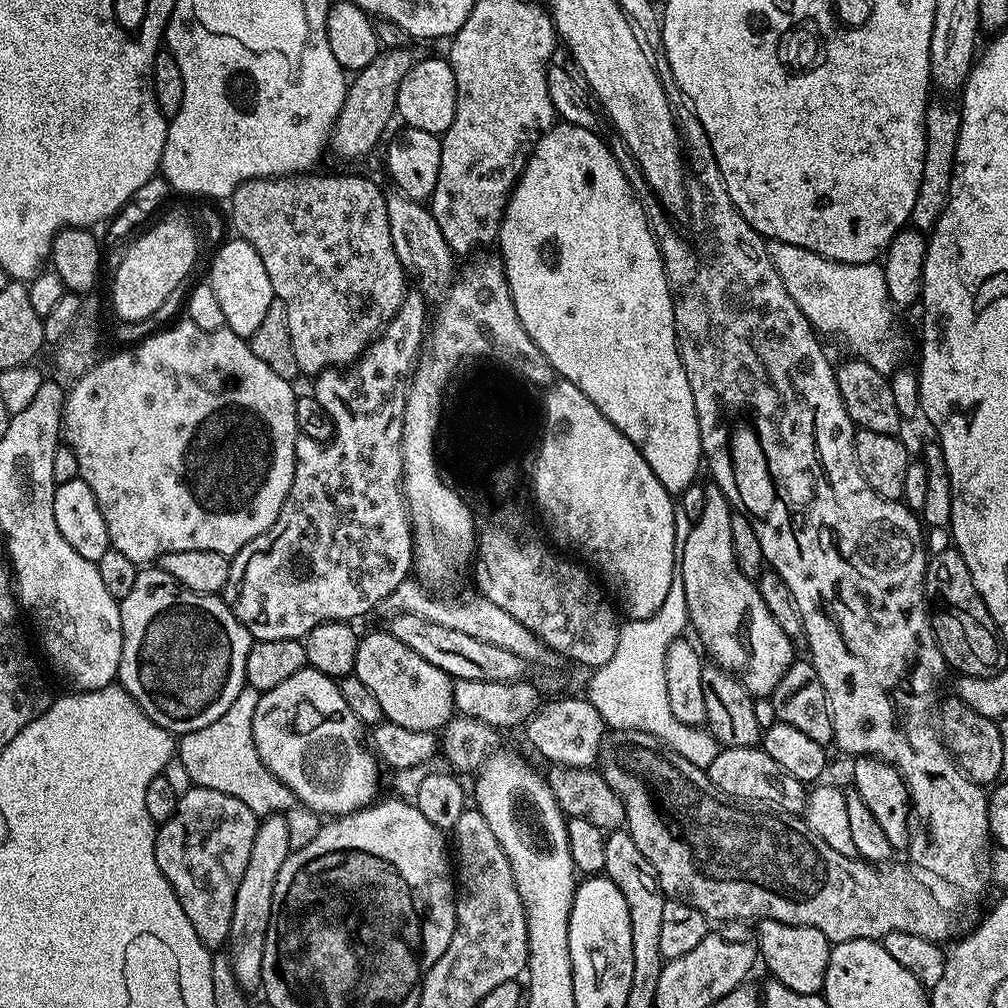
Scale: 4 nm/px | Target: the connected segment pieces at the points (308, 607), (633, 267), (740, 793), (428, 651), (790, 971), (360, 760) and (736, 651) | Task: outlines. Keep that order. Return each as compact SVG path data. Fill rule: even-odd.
M409 290L404 293L404 301L394 314L394 318L389 324L385 324L380 335L369 344L363 356L347 369L348 372L343 376L343 371L335 368L327 368L315 377L314 394L322 406L326 406L326 414L334 422L332 439L328 443L320 443L314 438L306 438L297 435L295 442L295 470L294 482L290 486L290 494L286 494L286 502L270 530L258 534L242 550L238 550L236 555L230 560L230 574L226 578L226 586L222 593L222 599L230 606L230 610L246 626L246 630L253 638L258 640L300 640L314 626L318 626L327 620L342 620L345 622L355 621L355 616L364 616L368 611L379 609L380 603L397 588L403 580L409 579L410 573L414 568L414 549L412 547L412 521L408 518L408 504L404 500L402 485L404 483L404 459L402 458L402 426L404 425L404 415L406 414L406 402L408 401L408 386L412 378L412 373L416 367L417 360L420 359L420 350L424 346L426 339L426 329L430 324L430 308L424 296L418 290Z
M563 122L553 123L552 127L540 137L532 149L532 155L528 157L524 173L516 182L516 187L512 190L512 197L508 200L508 205L504 211L504 221L500 223L500 244L499 259L504 266L506 282L514 302L514 310L530 338L546 354L550 362L553 373L559 379L574 382L606 418L646 458L650 470L662 482L662 486L667 492L679 494L694 483L697 483L696 476L702 472L702 453L700 450L700 431L698 430L698 414L694 410L694 394L690 390L690 382L686 378L686 370L682 366L680 349L676 345L676 305L674 303L674 293L670 287L668 272L664 268L664 258L660 254L660 246L656 242L656 235L652 233L652 226L648 223L648 213L640 205L640 197L636 195L633 184L624 177L624 171L620 165L617 153L612 153L604 145L604 140L590 128L583 128L577 124L566 124Z
M760 746L754 748L720 748L712 756L710 766L706 771L710 783L718 791L723 792L725 796L737 802L747 802L752 806L763 806L772 808L776 812L793 814L803 813L808 803L809 789L806 787L805 781L794 778L794 774L786 774L786 770L782 770L782 766L778 766L778 762L774 762L774 758L770 758L770 754L766 754L763 747Z
M414 614L394 615L387 619L385 631L405 643L416 654L426 659L426 662L433 663L440 670L451 676L454 680L465 680L466 678L475 681L516 681L523 679L528 670L526 660L511 654L510 650L499 649L498 646L491 646L489 643L480 642L476 638L463 634L462 631L447 629L438 623L428 622Z
M761 919L754 928L754 939L759 959L769 968L771 979L790 986L798 994L823 993L826 982L826 966L830 962L833 943L810 926L787 924L777 920ZM760 924L760 925L759 925Z
M305 666L273 690L261 693L251 729L254 730L255 748L263 764L295 794L303 807L321 816L337 816L356 812L377 799L379 761L366 745L365 725L343 701L340 685L333 677Z
M715 482L704 484L706 503L702 506L702 518L693 523L690 538L686 538L686 546L678 552L678 579L686 590L686 610L691 631L696 631L695 639L699 647L706 653L711 663L719 664L732 674L753 698L771 697L774 686L782 682L782 674L797 659L797 649L792 647L790 638L778 622L774 622L774 614L762 602L762 594L757 581L746 578L742 570L738 570L738 562L734 558L734 549L731 545L733 536L734 517L733 509L722 494L722 490Z

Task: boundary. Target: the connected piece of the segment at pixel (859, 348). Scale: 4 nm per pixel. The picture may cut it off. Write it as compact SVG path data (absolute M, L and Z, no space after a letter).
M768 240L768 257L782 278L782 286L794 298L798 310L825 337L837 336L851 355L865 360L874 370L891 377L908 356L908 336L896 321L897 309L888 296L883 267L879 263L840 264L827 260L802 246L790 246L790 242Z

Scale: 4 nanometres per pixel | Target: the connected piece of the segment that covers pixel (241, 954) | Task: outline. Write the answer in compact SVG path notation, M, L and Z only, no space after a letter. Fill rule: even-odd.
M284 814L263 817L256 825L254 834L254 850L250 852L250 862L246 862L246 874L242 874L242 882L238 886L238 894L234 898L234 914L230 918L230 930L226 941L226 951L234 966L234 978L238 978L238 986L249 994L259 993L262 988L262 954L266 950L266 930L270 926L270 910L274 902L274 882L278 878L278 870L282 870L282 862L286 862L290 846L290 833L286 831Z

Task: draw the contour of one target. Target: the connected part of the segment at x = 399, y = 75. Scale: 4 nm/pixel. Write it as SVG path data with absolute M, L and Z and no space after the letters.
M416 46L385 48L377 54L374 62L370 62L370 66L351 77L348 92L344 95L344 105L338 114L336 125L332 127L331 151L336 151L344 160L356 160L375 150L376 143L385 139L384 131L387 130L392 116L394 120L397 115L398 86L402 86L402 78L406 78L408 70L421 58L422 52Z

